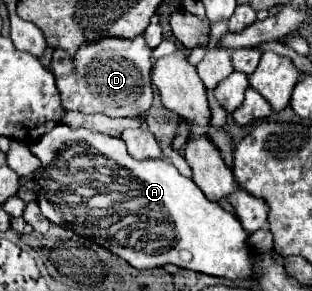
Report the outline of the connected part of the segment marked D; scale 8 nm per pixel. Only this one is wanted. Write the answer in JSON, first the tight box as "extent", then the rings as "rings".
{"extent":[50,35,152,117],"rings":[[[138,35],[134,39],[102,39],[98,43],[82,45],[76,57],[56,49],[50,67],[56,77],[64,109],[104,113],[108,117],[140,117],[152,105],[150,59],[152,49],[146,45],[144,37]]]}

